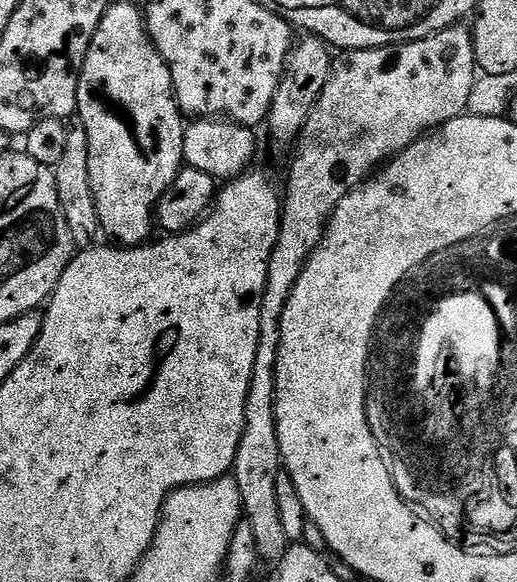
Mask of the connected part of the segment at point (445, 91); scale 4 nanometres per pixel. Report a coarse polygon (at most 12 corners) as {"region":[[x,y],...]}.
{"region":[[471,31],[348,50],[295,149],[231,475],[278,522],[280,319],[332,211],[465,115]]}

